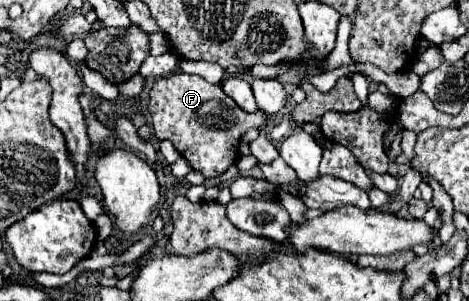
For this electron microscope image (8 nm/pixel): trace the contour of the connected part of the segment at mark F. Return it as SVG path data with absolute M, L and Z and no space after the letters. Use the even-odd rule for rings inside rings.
M172 72L170 76L156 78L150 90L150 104L154 136L158 140L170 140L174 148L198 170L204 178L216 178L224 174L238 160L238 140L248 128L260 128L266 122L264 112L246 114L220 86L206 82L200 76Z

